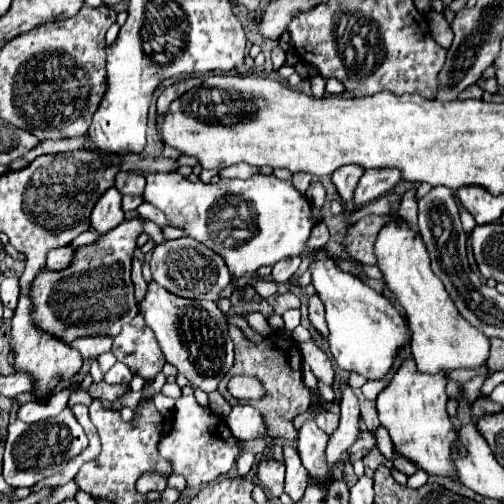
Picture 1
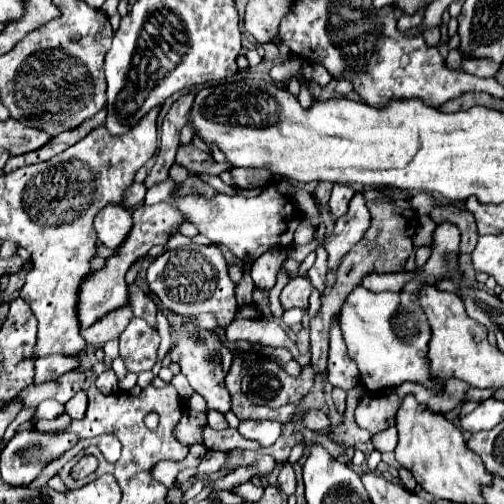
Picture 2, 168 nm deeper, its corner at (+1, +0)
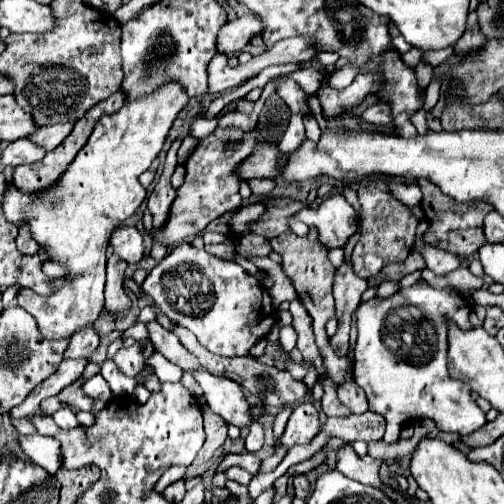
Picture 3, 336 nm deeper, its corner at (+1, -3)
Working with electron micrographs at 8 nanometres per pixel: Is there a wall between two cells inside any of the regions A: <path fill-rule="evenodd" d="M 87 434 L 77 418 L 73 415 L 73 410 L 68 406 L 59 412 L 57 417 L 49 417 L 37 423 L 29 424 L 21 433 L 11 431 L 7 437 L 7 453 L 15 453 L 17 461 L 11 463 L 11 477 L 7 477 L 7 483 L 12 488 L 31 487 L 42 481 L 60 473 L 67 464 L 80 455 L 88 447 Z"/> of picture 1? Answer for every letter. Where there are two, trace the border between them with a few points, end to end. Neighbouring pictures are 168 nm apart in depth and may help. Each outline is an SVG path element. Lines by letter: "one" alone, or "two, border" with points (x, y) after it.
A: one

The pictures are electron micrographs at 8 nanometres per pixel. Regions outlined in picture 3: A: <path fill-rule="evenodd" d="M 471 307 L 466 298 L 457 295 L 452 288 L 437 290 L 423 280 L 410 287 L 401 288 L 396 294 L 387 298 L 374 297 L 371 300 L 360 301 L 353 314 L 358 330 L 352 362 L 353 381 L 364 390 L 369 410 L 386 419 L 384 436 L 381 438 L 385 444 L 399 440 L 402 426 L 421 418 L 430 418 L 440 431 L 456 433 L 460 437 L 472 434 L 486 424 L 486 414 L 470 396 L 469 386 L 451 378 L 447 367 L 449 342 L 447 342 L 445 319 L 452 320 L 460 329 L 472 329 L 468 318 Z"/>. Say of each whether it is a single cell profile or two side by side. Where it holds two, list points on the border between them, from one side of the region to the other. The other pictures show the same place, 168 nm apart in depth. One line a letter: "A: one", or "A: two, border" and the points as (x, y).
A: one

